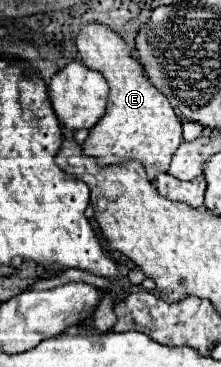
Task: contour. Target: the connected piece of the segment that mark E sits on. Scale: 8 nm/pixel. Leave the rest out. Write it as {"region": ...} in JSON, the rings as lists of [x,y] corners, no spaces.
{"region":[[[99,24],[83,26],[77,36],[77,50],[83,64],[101,72],[109,84],[107,112],[89,130],[89,136],[83,144],[83,154],[99,158],[101,166],[137,160],[145,166],[147,178],[153,182],[161,172],[169,170],[171,156],[183,140],[181,122],[175,116],[169,100],[155,86],[151,86],[143,74],[139,60],[131,56],[127,44],[119,40],[119,36],[115,36],[111,30]]]}

